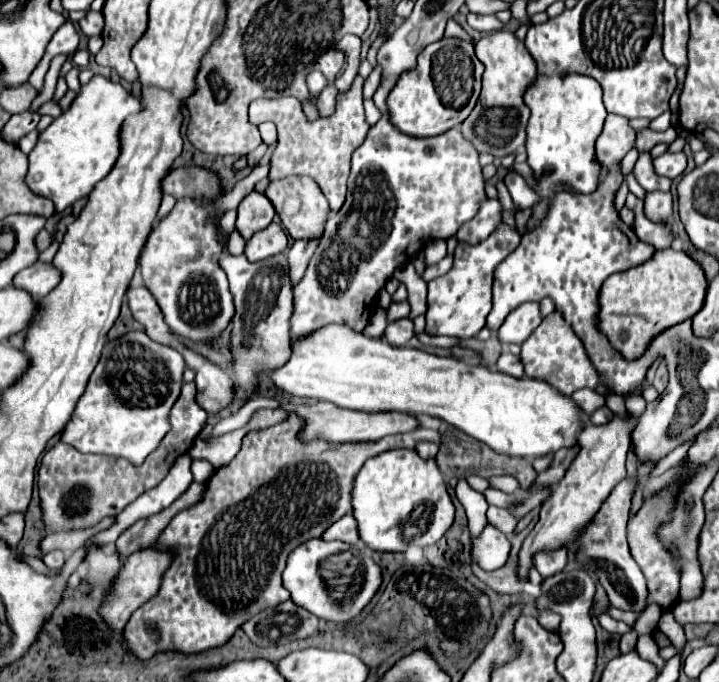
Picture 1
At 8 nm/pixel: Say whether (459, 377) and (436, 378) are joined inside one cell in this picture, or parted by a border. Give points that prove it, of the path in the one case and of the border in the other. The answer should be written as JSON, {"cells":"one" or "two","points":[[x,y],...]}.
{"cells":"one","points":[[447,375]]}

